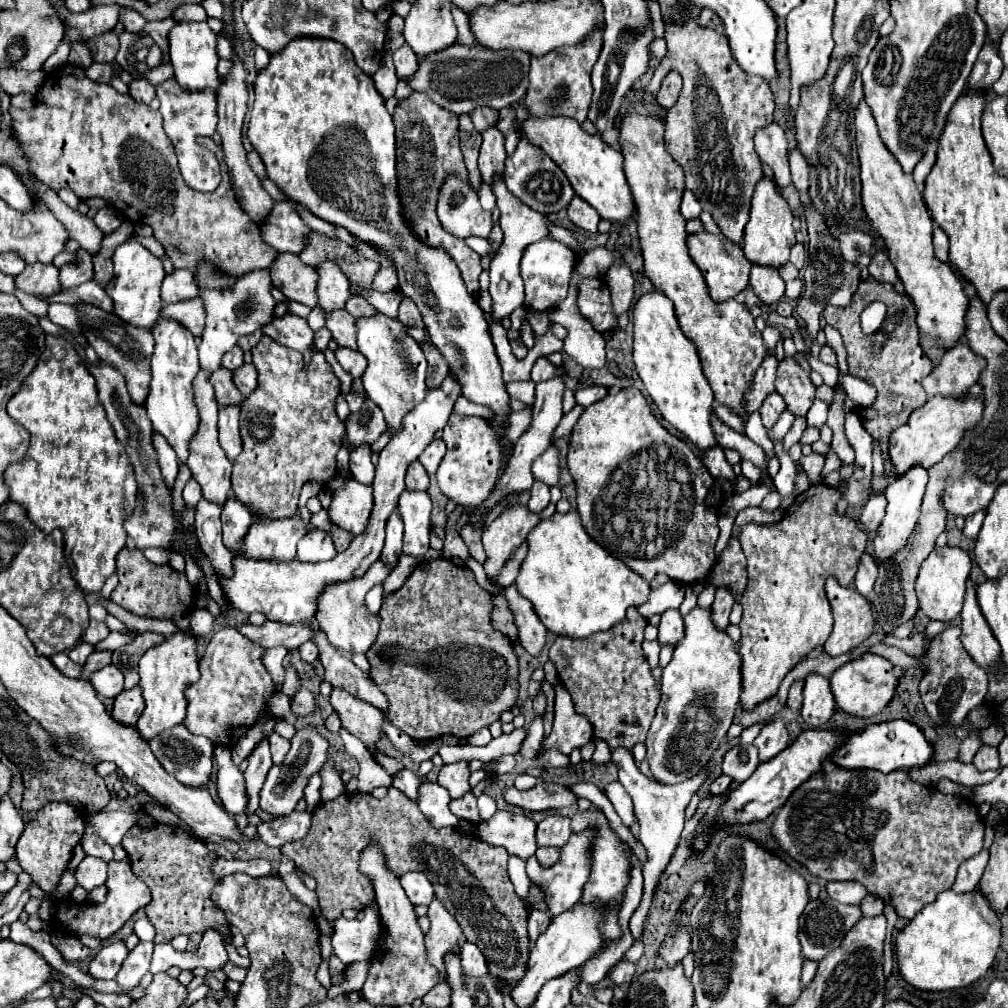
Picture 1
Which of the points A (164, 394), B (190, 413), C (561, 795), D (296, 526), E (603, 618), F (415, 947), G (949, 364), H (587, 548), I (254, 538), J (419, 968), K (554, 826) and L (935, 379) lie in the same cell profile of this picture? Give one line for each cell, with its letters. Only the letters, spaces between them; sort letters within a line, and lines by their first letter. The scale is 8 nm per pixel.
A B
C
D I
E H
F J
G L
K

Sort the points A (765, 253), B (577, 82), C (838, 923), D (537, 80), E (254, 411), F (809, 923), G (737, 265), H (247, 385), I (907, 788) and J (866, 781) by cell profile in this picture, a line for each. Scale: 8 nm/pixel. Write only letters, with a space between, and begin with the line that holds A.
A
B D
C F
E
G
H
I J

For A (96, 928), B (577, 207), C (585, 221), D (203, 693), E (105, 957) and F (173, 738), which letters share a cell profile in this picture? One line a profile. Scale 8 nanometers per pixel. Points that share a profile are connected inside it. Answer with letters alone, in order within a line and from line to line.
A
B C
D
E
F

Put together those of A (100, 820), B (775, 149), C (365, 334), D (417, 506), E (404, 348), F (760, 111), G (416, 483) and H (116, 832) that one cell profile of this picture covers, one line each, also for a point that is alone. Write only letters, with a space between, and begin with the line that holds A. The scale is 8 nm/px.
A H
B
C E
D
F
G

